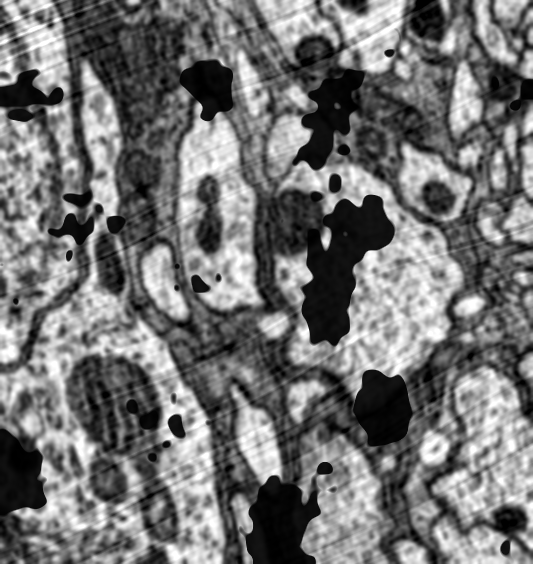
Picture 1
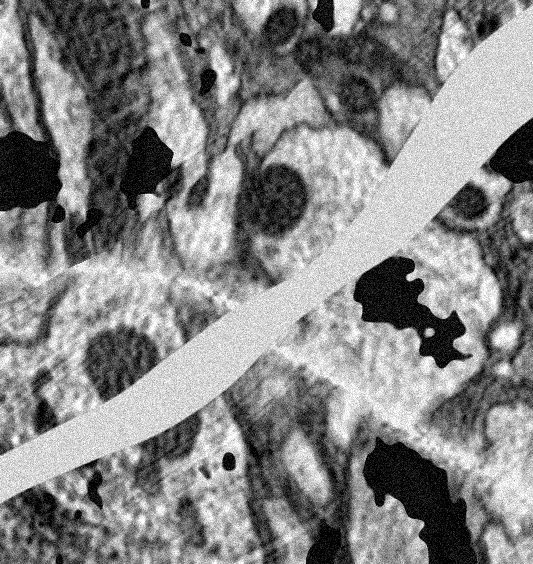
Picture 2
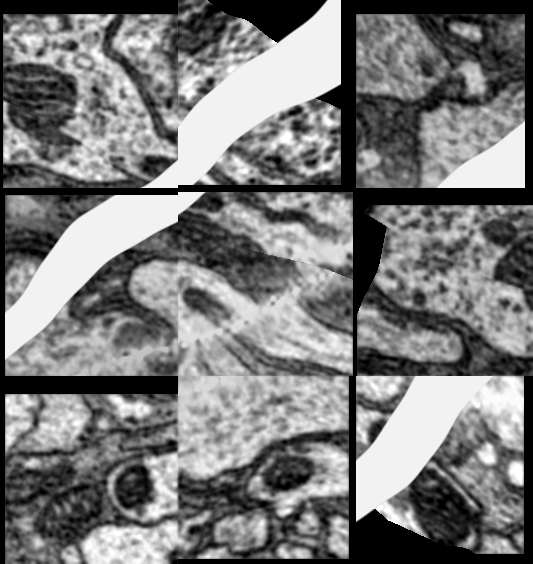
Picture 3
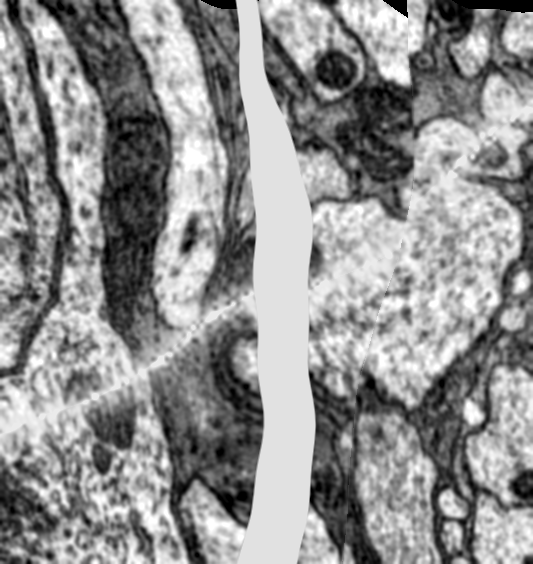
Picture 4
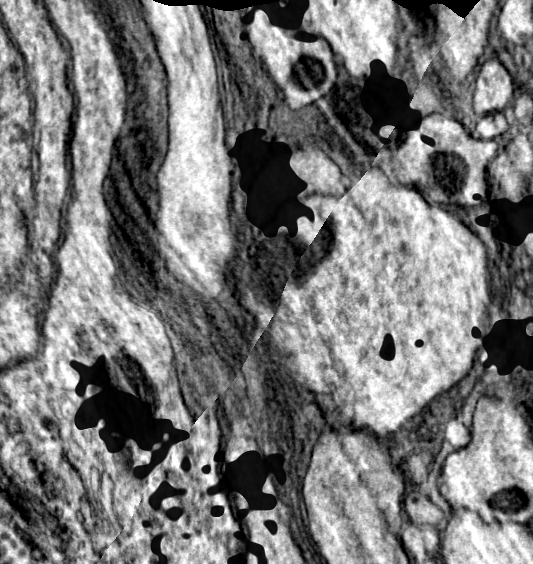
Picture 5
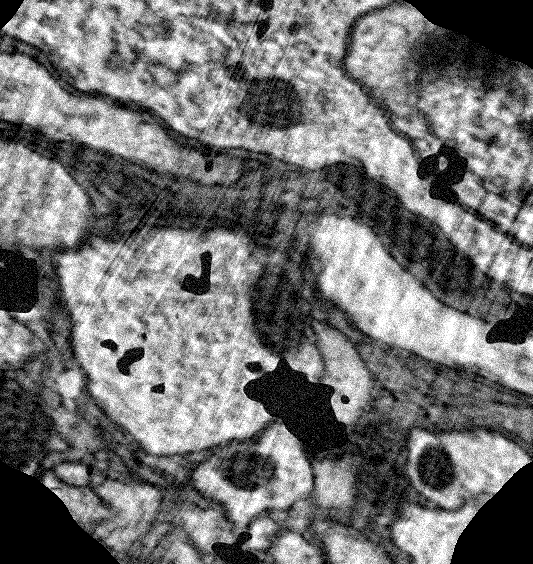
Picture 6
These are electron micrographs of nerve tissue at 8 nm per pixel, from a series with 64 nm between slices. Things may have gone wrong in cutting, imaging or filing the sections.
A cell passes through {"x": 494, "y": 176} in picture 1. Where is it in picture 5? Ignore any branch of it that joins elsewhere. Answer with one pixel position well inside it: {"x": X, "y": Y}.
{"x": 525, "y": 106}

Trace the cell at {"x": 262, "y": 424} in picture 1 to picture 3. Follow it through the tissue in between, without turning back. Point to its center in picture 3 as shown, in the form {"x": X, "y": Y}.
{"x": 472, "y": 32}

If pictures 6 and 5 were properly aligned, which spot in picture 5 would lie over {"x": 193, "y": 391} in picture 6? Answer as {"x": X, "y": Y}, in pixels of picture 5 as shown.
{"x": 412, "y": 267}

